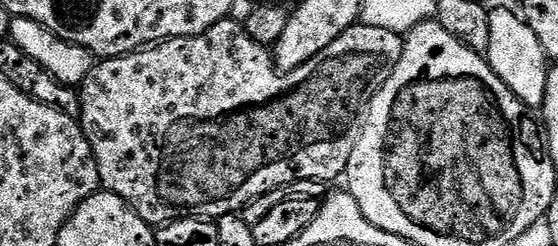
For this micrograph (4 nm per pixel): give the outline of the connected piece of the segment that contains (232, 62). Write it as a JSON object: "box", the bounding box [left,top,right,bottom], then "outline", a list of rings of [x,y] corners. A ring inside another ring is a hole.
{"box":[78,18,404,226],"outline":[[[229,18],[227,20],[220,20],[214,26],[210,26],[210,30],[206,30],[197,36],[179,36],[173,40],[162,40],[158,44],[151,45],[146,48],[141,48],[139,52],[130,52],[127,56],[114,56],[111,58],[104,58],[93,67],[91,74],[84,80],[84,83],[79,85],[78,91],[80,94],[80,129],[83,130],[85,138],[90,142],[90,150],[96,159],[98,166],[98,174],[100,175],[100,183],[103,191],[113,192],[118,194],[118,198],[122,198],[141,216],[145,222],[153,226],[167,224],[169,220],[184,220],[187,216],[194,216],[197,218],[215,218],[218,216],[225,216],[231,212],[239,213],[246,207],[254,198],[258,198],[267,192],[274,192],[277,190],[287,189],[289,186],[295,186],[298,182],[303,180],[319,180],[321,182],[329,182],[328,180],[336,180],[345,175],[348,170],[348,163],[350,162],[350,154],[354,154],[354,146],[360,137],[360,130],[364,127],[364,118],[368,115],[368,107],[370,102],[376,96],[377,90],[384,85],[386,78],[390,78],[390,74],[398,66],[398,62],[402,58],[402,50],[404,49],[404,36],[399,32],[391,32],[390,30],[382,30],[378,26],[366,26],[362,23],[356,23],[353,28],[347,28],[344,33],[338,38],[334,38],[334,42],[330,42],[330,46],[326,46],[326,50],[319,52],[314,58],[310,58],[310,62],[306,62],[302,66],[298,66],[289,72],[281,72],[274,63],[274,56],[265,45],[254,42],[250,38],[250,34],[246,34],[243,23],[239,19]]]}

